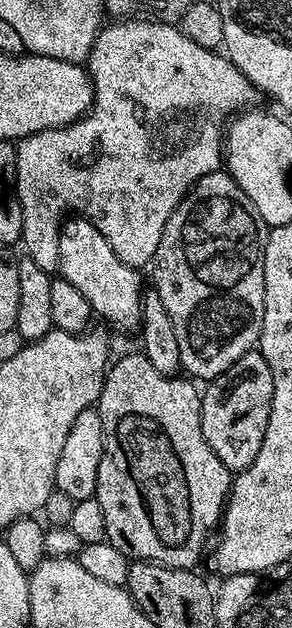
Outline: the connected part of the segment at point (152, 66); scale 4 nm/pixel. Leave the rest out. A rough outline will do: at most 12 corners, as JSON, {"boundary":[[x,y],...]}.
{"boundary":[[101,26],[88,114],[16,143],[23,254],[69,213],[156,251],[250,80],[179,26]]}

